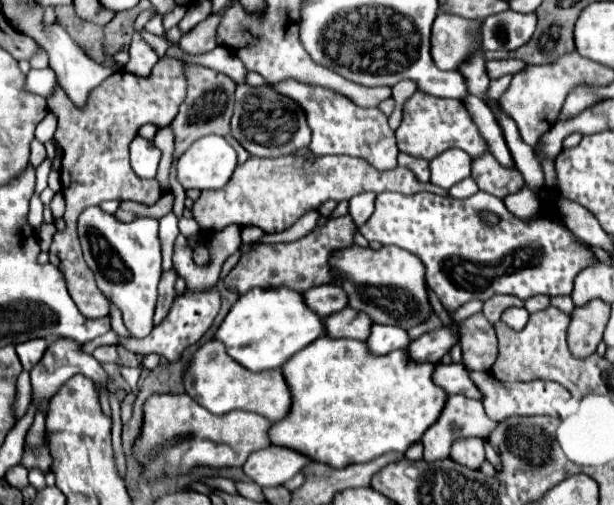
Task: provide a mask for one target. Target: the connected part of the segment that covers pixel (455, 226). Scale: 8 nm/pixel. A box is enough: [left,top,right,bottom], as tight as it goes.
[359,193,593,313]

